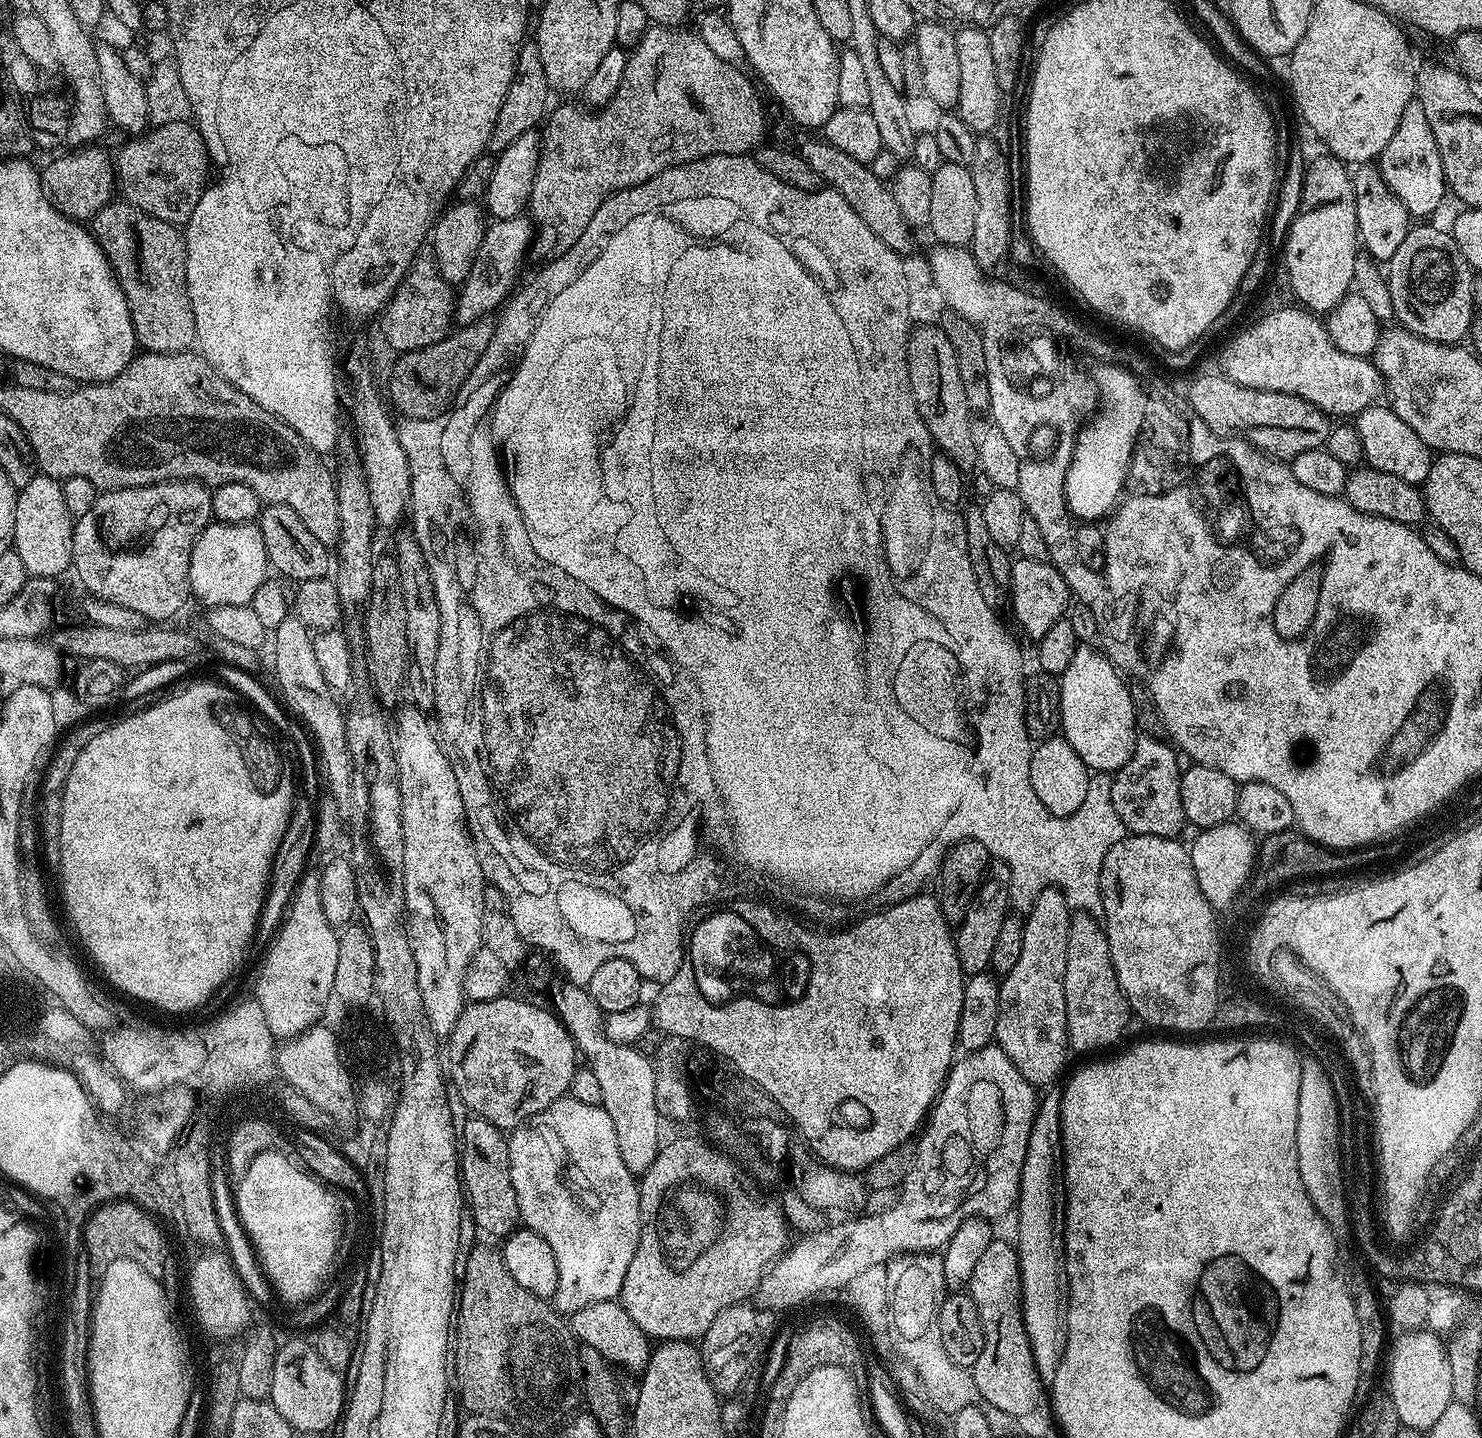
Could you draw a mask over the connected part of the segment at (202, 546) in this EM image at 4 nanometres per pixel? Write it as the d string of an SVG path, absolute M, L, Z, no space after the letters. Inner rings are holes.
M213 522L202 529L200 537L194 542L190 554L188 587L191 595L204 603L205 609L251 604L258 586L262 586L269 576L266 542L262 542L262 534L255 523Z

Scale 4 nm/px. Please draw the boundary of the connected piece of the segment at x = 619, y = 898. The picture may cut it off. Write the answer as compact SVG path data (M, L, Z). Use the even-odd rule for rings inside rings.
M640 216L640 220L632 220L632 224L628 224L628 228L624 228L624 232L620 232L620 236L616 236L616 240L612 240L612 244L608 245L608 252L604 252L604 256L600 256L600 260L596 260L596 264L592 264L592 268L588 268L588 272L584 272L584 276L580 276L580 280L576 280L576 284L572 284L572 288L568 288L568 292L564 292L564 296L560 296L560 300L556 300L556 304L552 304L552 308L542 308L542 304L538 304L536 314L538 314L538 310L544 316L540 328L537 330L526 328L524 329L524 336L520 336L520 332L512 332L512 336L516 336L516 340L512 340L512 356L508 356L508 360L504 360L504 364L500 364L500 368L492 368L492 376L488 376L488 380L484 380L484 384L480 384L480 388L476 388L476 392L472 392L472 400L468 400L468 404L464 404L464 412L476 412L476 416L472 416L472 428L468 428L468 476L458 486L459 490L456 490L450 496L412 496L410 507L412 530L410 532L421 548L421 554L424 555L429 574L432 576L433 590L436 591L438 610L441 611L441 642L438 643L437 666L434 669L436 677L435 693L437 695L434 709L435 719L439 721L452 718L456 722L462 716L470 714L470 710L478 710L482 716L488 718L488 738L490 739L488 746L493 747L494 750L502 748L516 750L518 760L514 760L514 762L520 762L520 772L518 774L520 774L520 790L522 790L522 822L528 822L528 829L524 834L530 840L533 840L531 840L533 845L536 843L545 852L545 857L549 861L560 858L560 864L562 862L579 862L586 866L603 868L609 863L615 863L615 859L630 858L620 868L622 872L616 872L616 876L596 876L596 880L592 880L592 882L598 884L598 888L574 888L574 886L572 888L570 886L560 888L557 895L564 896L564 904L560 904L560 908L568 908L568 916L572 916L572 920L564 920L564 928L568 928L568 932L572 932L572 936L576 936L576 940L580 940L580 944L584 944L584 948L592 948L592 944L620 944L620 940L624 940L624 936L620 936L620 928L624 928L624 924L633 924L636 927L636 936L632 936L632 940L636 940L636 948L650 948L650 944L642 944L644 940L642 940L642 936L638 936L640 928L648 928L648 892L644 892L644 876L660 876L660 880L672 880L672 876L692 876L692 880L700 880L700 876L704 876L704 880L716 880L716 892L700 892L700 896L704 896L704 900L716 900L716 896L732 896L732 892L744 892L744 888L766 888L770 892L778 891L784 886L792 886L792 883L796 880L805 880L813 889L828 888L828 884L852 884L852 880L856 880L858 890L875 890L880 883L888 880L888 876L892 876L892 872L896 872L896 868L905 868L908 865L908 860L912 860L912 856L916 856L916 852L920 852L920 848L924 848L924 840L928 840L928 836L932 836L932 832L936 832L936 828L940 828L940 820L944 820L944 816L948 816L948 812L952 812L952 808L956 808L956 800L960 800L960 788L965 788L970 782L970 774L964 768L964 763L968 761L970 745L948 744L948 736L938 736L938 726L948 726L948 720L952 718L952 714L960 714L961 695L971 699L972 716L976 716L976 728L980 728L980 732L984 732L984 744L980 744L980 748L992 748L992 770L1000 772L998 782L1004 788L1008 788L1008 792L992 792L992 800L996 800L996 804L1004 804L1004 808L1020 808L1020 804L1028 804L1028 836L996 836L996 844L992 844L992 836L984 836L984 840L988 840L988 845L986 845L988 853L997 860L1004 860L1006 866L1010 866L1010 874L1012 875L1010 885L1011 911L1016 914L1026 914L1032 908L1032 899L1043 888L1059 888L1068 900L1069 909L1076 912L1085 912L1088 916L1103 921L1104 907L1102 906L1102 894L1100 893L1102 862L1106 862L1106 854L1110 854L1110 846L1117 844L1126 835L1122 818L1118 818L1118 810L1114 810L1112 776L1107 772L1097 772L1089 775L1086 802L1082 802L1082 806L1078 806L1078 810L1069 816L1050 814L1046 810L1046 806L1042 806L1042 802L1038 802L1038 798L1030 786L1030 758L1032 757L1034 741L1028 737L1026 722L1024 721L1024 682L1026 679L1024 660L1020 657L1020 648L1016 645L1015 638L1000 625L1000 620L996 617L996 608L982 598L982 593L978 588L978 580L974 576L974 568L970 564L970 554L966 550L966 530L952 532L952 524L948 524L948 520L944 520L944 532L940 532L940 528L936 528L936 532L932 532L932 504L928 504L928 500L924 500L924 496L936 498L934 486L930 482L934 448L912 448L912 466L910 468L902 468L902 462L894 462L888 456L888 464L884 464L884 472L872 472L872 476L868 476L868 480L864 480L864 488L861 488L859 476L860 372L856 372L856 356L852 356L852 344L848 344L848 336L844 336L844 328L840 328L840 320L836 320L832 308L828 308L828 299L820 296L816 284L812 284L812 280L808 280L808 276L804 276L804 272L800 272L800 264L796 264L796 260L792 260L792 256L788 256L788 252L784 252L784 248L780 248L780 244L776 244L776 240L772 240L772 236L764 236L764 232L756 232L756 228L748 228L748 224L744 224L744 236L740 236L740 244L716 244L716 248L704 248L704 244L692 244L692 240L684 240L684 232L676 232L676 228L672 228L672 224L668 224L668 220L660 220L660 216ZM532 334L536 334L536 336L533 336L532 346L530 347L528 346L528 336L532 336ZM700 460L720 460L720 492L708 492L708 472L704 472L704 468L708 468L708 464L700 464ZM464 500L478 502L478 508L475 503L466 506ZM462 528L466 528L466 532L472 540L472 548L468 544L466 534L464 534ZM784 536L808 536L808 556L783 556L780 551L784 548ZM902 600L908 600L908 604L912 604L912 608L920 608L920 612L924 612L924 620L936 620L936 624L940 624L940 628L944 628L944 632L948 632L948 652L952 652L952 656L948 652L944 652L942 648L934 646L934 644L914 644L908 650L908 654L904 656L904 660L900 662L898 638L904 640L904 636L890 634L890 624L892 624L892 620L894 622L900 620L900 610L908 610ZM648 632L652 632L652 636L656 636L656 640L660 640L660 644L664 644L664 648L672 648L672 652L676 652L676 660L680 660L680 664L688 664L688 668L692 668L692 672L699 674L706 681L706 690L710 690L718 702L720 707L718 726L717 728L708 728L708 732L704 732L704 736L708 736L708 744L704 744L704 748L700 748L700 744L696 744L696 748L688 748L688 744L684 744L684 736L696 736L696 732L700 732L700 728L676 728L676 733L673 733L672 728L668 728L668 724L664 721L664 711L661 710L659 702L656 701L656 696L652 696L650 690L652 689L652 660L644 660L644 668L640 668L640 656L648 656L648 652L652 652L652 636L648 636ZM458 648L460 650L464 648L464 672L460 668L462 662L456 662ZM772 650L778 656L780 654L798 656L798 662L802 664L803 680L800 686L800 702L790 702L790 704L806 706L806 720L784 720L784 724L780 720L778 728L768 728L772 732L762 732L764 730L762 726L756 726L754 720L746 718L746 702L752 694L752 692L748 692L748 690L752 690L750 682L756 682L756 680L762 682L762 670L756 672L756 666L760 666L762 664L760 658L768 656ZM724 664L730 664L730 688L728 688L730 692L724 692L726 690L724 688ZM680 752L704 752L704 760L700 760L700 768L704 768L704 788L688 788L688 792L684 792L684 788L672 788L668 785L668 780L672 780L672 772L676 772L676 764L680 764Z

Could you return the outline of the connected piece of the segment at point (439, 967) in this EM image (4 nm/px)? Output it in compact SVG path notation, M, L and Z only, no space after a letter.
M406 706L406 708L401 710L398 716L399 723L397 724L397 726L396 724L394 726L394 755L396 757L396 779L400 781L400 797L402 798L402 838L404 839L404 910L406 913L408 941L410 942L410 950L414 954L414 966L418 970L418 990L421 991L421 1000L423 1000L424 1004L427 1004L428 1014L429 1016L431 1016L432 1024L434 1024L436 1027L437 1034L440 1035L441 1038L447 1038L454 1030L456 1023L458 1022L458 1018L464 1013L464 1005L466 1003L466 997L464 995L464 979L466 978L466 970L470 966L470 962L474 958L474 954L476 953L476 951L478 951L478 949L481 948L481 946L484 944L484 939L482 938L482 926L484 925L484 913L486 911L486 905L484 905L484 879L486 879L486 873L480 865L481 857L477 853L476 845L472 843L472 838L468 830L468 825L464 818L462 794L458 790L458 778L456 777L456 775L454 774L454 770L452 769L452 760L450 759L449 753L445 751L445 749L442 747L441 741L438 739L437 733L434 731L433 725L432 728L430 725L428 725L428 719L429 717L425 715L425 713L421 712L419 709L413 706Z

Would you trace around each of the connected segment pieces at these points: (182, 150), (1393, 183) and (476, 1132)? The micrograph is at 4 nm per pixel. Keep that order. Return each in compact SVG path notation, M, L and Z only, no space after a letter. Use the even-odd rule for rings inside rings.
M187 119L166 122L165 125L155 125L151 130L145 131L139 138L129 140L132 141L117 156L114 156L114 171L115 179L118 181L118 192L124 195L121 197L138 210L142 210L154 218L162 218L162 222L170 222L177 226L186 225L210 180L208 179L210 157L199 128Z
M1413 99L1406 106L1406 110L1402 110L1402 122L1398 122L1398 130L1394 130L1394 138L1390 138L1390 142L1386 142L1386 150L1382 150L1382 154L1378 157L1378 167L1386 186L1390 186L1390 190L1394 190L1394 194L1398 194L1398 198L1402 198L1409 217L1424 216L1420 218L1428 218L1428 215L1443 202L1444 196L1446 197L1446 185L1442 158L1438 154L1438 142L1434 138L1434 130L1430 130L1430 121L1426 119L1422 102Z
M468 1118L458 1132L460 1179L466 1197L466 1208L481 1228L485 1237L506 1238L521 1223L518 1210L518 1194L514 1194L514 1182L510 1178L510 1150L508 1136L495 1128L489 1120Z

